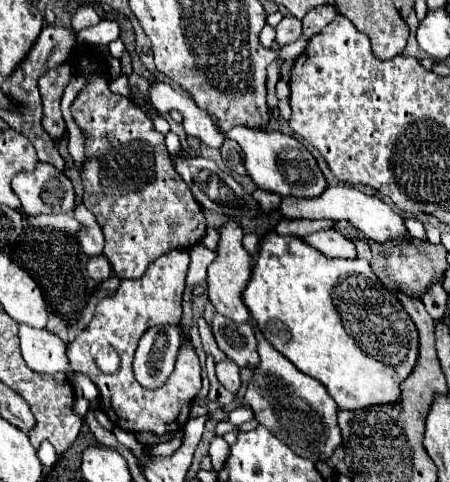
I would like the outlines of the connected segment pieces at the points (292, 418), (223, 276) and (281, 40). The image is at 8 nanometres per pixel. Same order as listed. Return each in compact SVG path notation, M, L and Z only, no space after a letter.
M254 325L258 339L258 355L260 363L252 371L248 389L242 397L242 407L250 407L254 411L254 419L264 425L272 435L284 441L296 455L306 457L310 461L326 461L332 457L334 449L342 445L340 427L336 421L338 405L326 393L324 385L302 371L298 371L282 353L278 353L266 339L260 335Z
M228 221L226 225L220 227L220 241L218 241L218 257L210 263L208 267L208 297L212 301L212 305L216 307L218 313L222 313L224 317L236 321L236 323L244 323L250 319L248 309L244 307L244 287L248 285L250 279L250 255L244 251L242 247L242 227L236 221Z
M288 15L276 25L276 43L280 47L284 47L288 43L294 43L300 37L302 37L302 21L300 19Z

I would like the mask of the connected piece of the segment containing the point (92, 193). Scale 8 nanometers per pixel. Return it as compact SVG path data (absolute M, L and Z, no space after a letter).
M80 51L74 53L78 61L78 71L88 77L88 85L78 93L72 103L72 117L84 135L86 161L82 165L80 177L84 183L84 205L98 219L98 225L104 231L104 255L108 257L114 275L120 279L140 279L148 265L160 255L172 249L190 249L200 243L206 233L204 213L194 199L188 185L174 171L170 155L164 145L164 135L158 133L146 113L134 105L132 99L114 95L108 87L104 65Z

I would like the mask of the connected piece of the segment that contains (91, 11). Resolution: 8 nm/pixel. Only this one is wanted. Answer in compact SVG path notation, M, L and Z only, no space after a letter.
M84 5L84 7L78 7L72 15L72 29L74 31L80 31L80 29L86 29L90 25L96 25L100 21L96 9L92 5Z

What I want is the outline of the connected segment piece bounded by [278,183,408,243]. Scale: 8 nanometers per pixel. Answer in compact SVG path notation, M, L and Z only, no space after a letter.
M330 185L320 197L316 199L294 199L294 197L286 197L282 199L282 205L278 207L278 211L282 213L282 217L286 219L342 219L348 221L350 225L354 225L356 229L360 229L366 237L384 243L386 239L392 237L406 237L408 231L404 227L402 217L382 199L378 199L376 195L366 195L364 191L352 187L352 185Z

